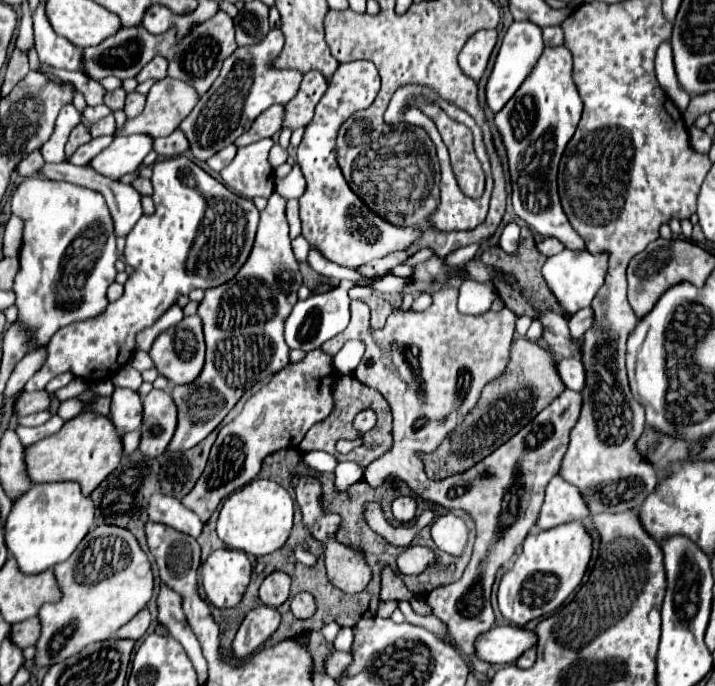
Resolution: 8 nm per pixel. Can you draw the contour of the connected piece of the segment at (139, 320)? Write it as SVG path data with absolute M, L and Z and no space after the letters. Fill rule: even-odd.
M186 156L158 160L154 162L152 172L152 200L156 212L152 216L142 216L132 232L126 236L124 258L126 264L134 268L134 272L124 284L124 294L116 302L110 302L102 316L58 330L48 342L50 354L46 358L46 366L42 366L42 370L28 380L26 390L44 390L44 386L54 376L64 372L72 372L74 378L80 378L84 382L100 382L112 378L112 374L128 364L128 360L132 358L136 350L136 334L144 328L150 328L172 304L176 304L178 296L188 294L194 288L208 290L232 280L250 256L260 214L252 200L234 196L222 182L214 180L208 172L204 172Z

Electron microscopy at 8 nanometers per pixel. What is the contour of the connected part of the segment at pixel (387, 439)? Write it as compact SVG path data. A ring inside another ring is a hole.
M340 376L340 378L336 380L334 400L336 400L334 412L332 412L326 420L318 422L318 426L314 426L314 430L310 430L310 432L304 436L304 440L298 444L298 450L328 450L328 454L332 454L336 460L340 460L340 462L342 462L342 460L352 460L352 462L360 464L362 470L366 470L370 462L374 462L376 458L380 458L382 454L386 454L386 450L392 448L392 414L390 414L390 406L388 406L388 402L382 398L382 394L380 394L378 390L366 388L366 386L364 386L362 382L358 382L354 376ZM368 408L376 412L376 418L378 418L378 420L376 420L374 430L372 430L372 432L366 432L366 436L380 436L380 446L368 448L366 444L362 444L362 446L356 446L356 448L354 448L350 454L346 454L346 456L338 454L336 442L338 442L338 440L356 440L358 434L356 434L356 428L354 428L354 418L356 418L358 412L368 410Z

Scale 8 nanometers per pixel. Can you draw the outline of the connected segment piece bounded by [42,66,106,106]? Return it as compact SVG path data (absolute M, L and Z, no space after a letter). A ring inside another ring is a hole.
M42 66L44 70L50 70L50 72L54 72L54 74L58 74L64 82L70 82L70 84L74 84L82 94L84 94L84 98L86 98L86 104L88 106L98 106L98 104L102 104L102 100L104 100L104 94L106 94L106 90L104 90L104 86L100 84L100 82L94 82L94 80L90 80L84 72L66 72L66 70L52 70L52 68L48 68L48 66Z

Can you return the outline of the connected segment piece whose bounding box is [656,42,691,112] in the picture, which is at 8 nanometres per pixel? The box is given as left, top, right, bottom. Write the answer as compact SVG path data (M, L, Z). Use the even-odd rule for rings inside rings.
M666 42L666 44L662 44L658 48L658 54L656 54L656 76L658 76L658 82L660 82L660 86L665 90L668 97L680 111L684 112L691 98L678 82L670 42Z

